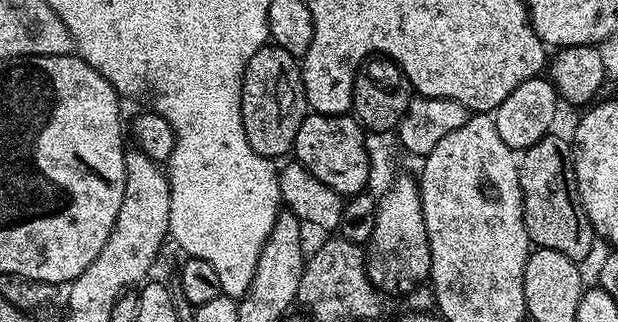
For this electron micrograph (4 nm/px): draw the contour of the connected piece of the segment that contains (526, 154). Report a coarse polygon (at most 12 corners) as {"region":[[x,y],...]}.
{"region":[[542,137],[519,157],[536,248],[577,262],[598,237],[576,194],[571,143]]}

